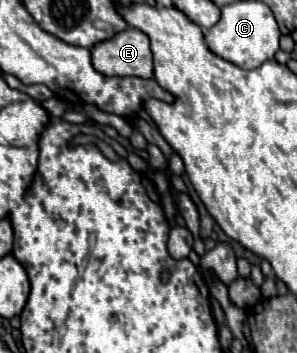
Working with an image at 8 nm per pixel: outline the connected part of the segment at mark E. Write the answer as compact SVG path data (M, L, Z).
M125 29L113 39L91 49L93 67L103 75L129 75L153 79L153 55L147 35L139 29Z

